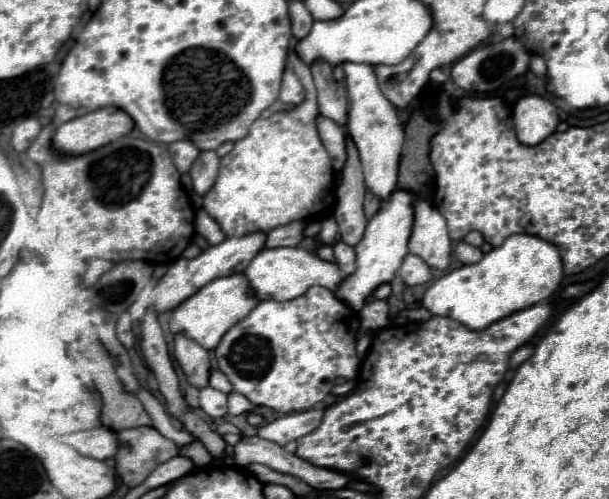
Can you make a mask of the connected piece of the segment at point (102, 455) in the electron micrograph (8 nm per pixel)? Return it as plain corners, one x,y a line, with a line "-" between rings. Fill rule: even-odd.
98,426
98,428
86,430
86,432
68,434
66,442
72,448
76,448
82,456
90,456
96,460
112,458
116,454
116,446
118,446
116,434
106,426

